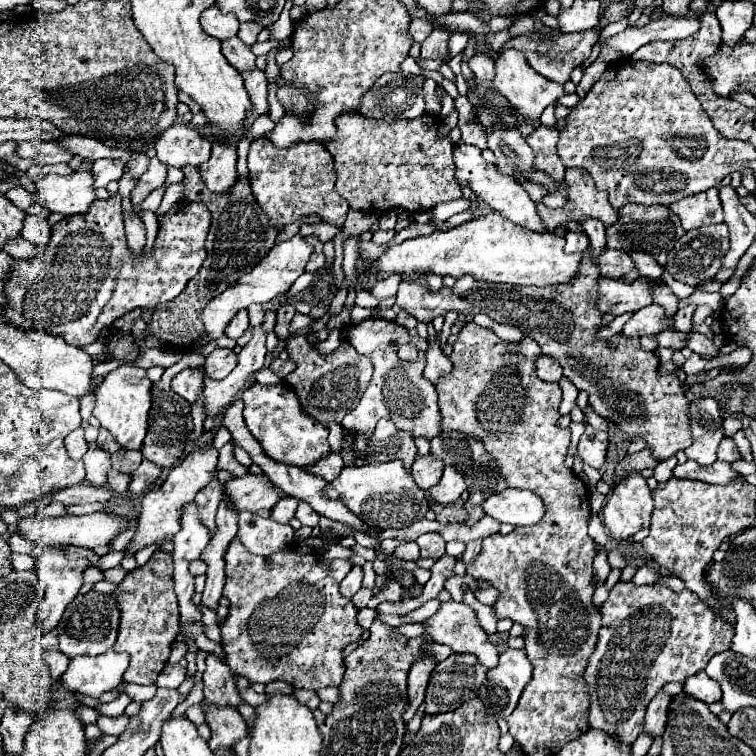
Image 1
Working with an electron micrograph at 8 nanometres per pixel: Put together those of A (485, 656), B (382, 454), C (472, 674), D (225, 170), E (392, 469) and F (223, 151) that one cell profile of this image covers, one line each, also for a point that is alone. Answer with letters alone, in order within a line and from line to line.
A
B
C
D F
E

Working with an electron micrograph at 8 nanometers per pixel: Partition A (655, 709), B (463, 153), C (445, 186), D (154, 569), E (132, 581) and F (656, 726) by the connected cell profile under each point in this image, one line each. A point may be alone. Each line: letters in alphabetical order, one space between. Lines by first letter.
A F
B
C
D E

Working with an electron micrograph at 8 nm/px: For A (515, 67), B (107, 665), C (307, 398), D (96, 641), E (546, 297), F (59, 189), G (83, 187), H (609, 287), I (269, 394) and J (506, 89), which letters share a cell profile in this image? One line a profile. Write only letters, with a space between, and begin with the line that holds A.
A J
B
C
D
E
F G
H
I

